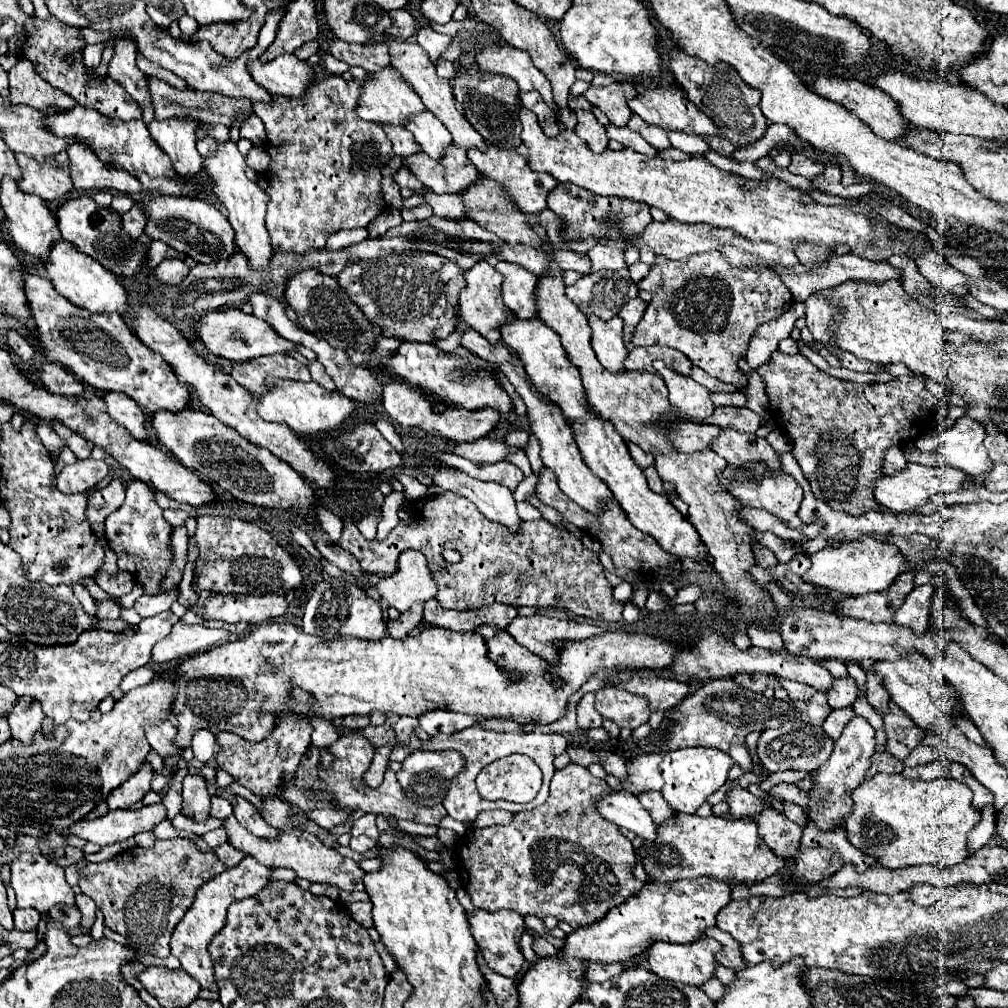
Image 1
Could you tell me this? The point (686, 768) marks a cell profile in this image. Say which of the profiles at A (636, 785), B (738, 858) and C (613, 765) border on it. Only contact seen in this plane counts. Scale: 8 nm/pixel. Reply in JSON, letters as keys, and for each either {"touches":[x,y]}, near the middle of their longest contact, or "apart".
{"A":{"touches":[661,773]},"B":{"touches":[685,813]},"C":"apart"}

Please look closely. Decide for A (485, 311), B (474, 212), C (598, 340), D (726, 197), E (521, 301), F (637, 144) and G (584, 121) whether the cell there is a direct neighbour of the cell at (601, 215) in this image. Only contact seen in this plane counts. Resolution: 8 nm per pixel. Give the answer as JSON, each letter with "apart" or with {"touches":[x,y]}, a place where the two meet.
{"A":"apart","B":{"touches":[559,223]},"C":"apart","D":{"touches":[604,195]},"E":"apart","F":"apart","G":"apart"}

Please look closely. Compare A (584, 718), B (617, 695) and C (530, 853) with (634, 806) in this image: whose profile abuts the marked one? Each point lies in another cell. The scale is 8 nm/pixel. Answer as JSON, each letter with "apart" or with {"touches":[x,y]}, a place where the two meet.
{"A":"apart","B":"apart","C":{"touches":[603,815]}}

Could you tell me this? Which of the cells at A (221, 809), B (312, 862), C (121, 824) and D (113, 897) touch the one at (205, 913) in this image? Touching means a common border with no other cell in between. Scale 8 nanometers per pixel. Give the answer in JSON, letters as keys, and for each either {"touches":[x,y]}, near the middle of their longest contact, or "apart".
{"A":"apart","B":{"touches":[258,861]},"C":"apart","D":{"touches":[189,907]}}

